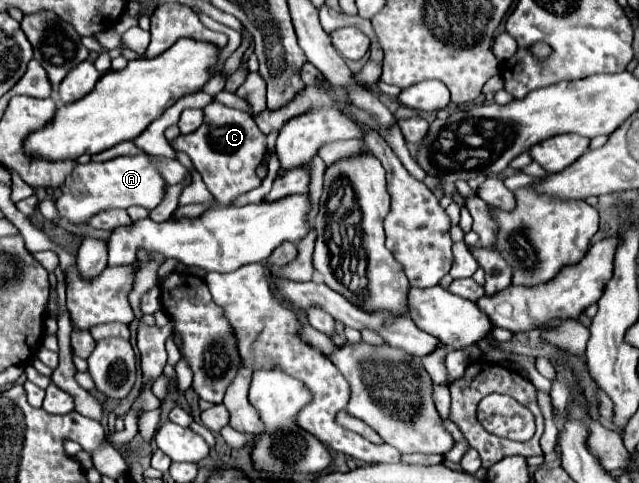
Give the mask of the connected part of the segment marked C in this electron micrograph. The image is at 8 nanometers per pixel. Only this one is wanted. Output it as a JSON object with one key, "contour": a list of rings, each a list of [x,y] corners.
{"contour":[[[212,101],[210,105],[206,105],[204,115],[206,115],[204,123],[194,133],[178,135],[176,139],[170,141],[170,145],[176,151],[184,151],[192,159],[208,191],[214,195],[218,203],[228,207],[232,199],[262,183],[256,177],[254,169],[266,151],[266,135],[258,129],[250,113],[230,109],[218,101]]]}

